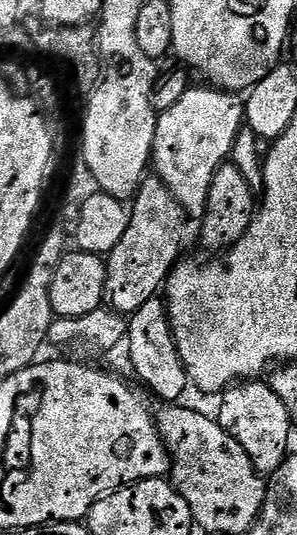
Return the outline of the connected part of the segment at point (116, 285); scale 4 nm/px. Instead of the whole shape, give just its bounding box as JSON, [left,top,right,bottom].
[104,176,184,316]

